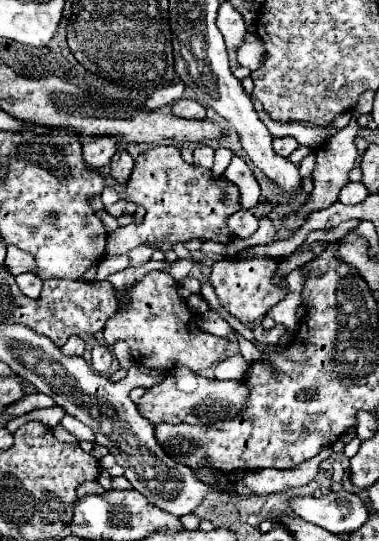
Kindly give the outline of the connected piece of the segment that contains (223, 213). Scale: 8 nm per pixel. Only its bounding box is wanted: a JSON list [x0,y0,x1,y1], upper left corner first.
[107,146,239,254]

